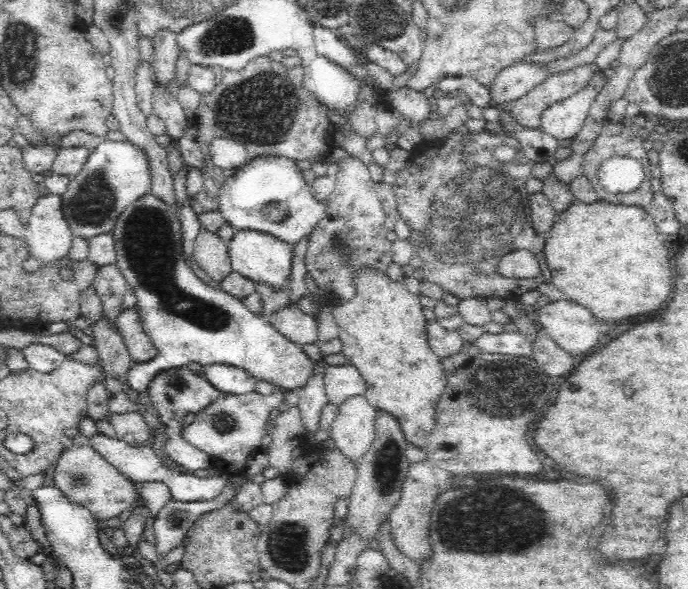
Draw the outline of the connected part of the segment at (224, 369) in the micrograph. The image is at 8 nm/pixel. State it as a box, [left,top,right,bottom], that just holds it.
[203,365,255,396]

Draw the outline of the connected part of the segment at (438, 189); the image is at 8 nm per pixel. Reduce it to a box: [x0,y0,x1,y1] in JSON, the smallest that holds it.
[391,125,552,302]

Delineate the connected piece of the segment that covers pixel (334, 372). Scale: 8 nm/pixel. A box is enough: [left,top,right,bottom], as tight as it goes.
[323,365,366,406]

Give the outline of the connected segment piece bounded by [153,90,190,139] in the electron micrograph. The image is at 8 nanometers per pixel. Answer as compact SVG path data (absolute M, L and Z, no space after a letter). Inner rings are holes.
M154 90L153 110L164 119L168 134L175 139L179 139L190 124L184 108L177 99L169 94L159 94Z

